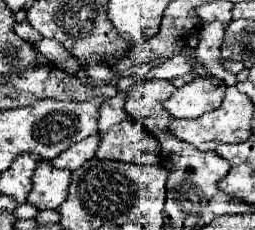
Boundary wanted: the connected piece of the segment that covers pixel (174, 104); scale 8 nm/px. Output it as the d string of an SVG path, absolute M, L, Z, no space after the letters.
M197 78L183 88L177 88L169 100L165 100L165 110L173 118L199 118L209 110L221 106L225 96L225 82L217 78Z

